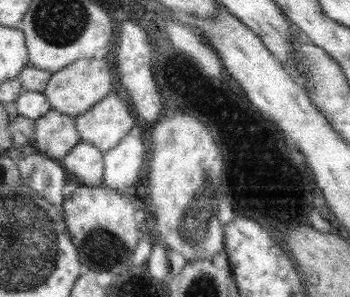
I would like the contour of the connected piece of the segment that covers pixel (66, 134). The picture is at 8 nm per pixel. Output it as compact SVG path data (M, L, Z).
M53 109L36 121L35 134L32 143L38 152L57 160L65 159L82 142L76 118Z

